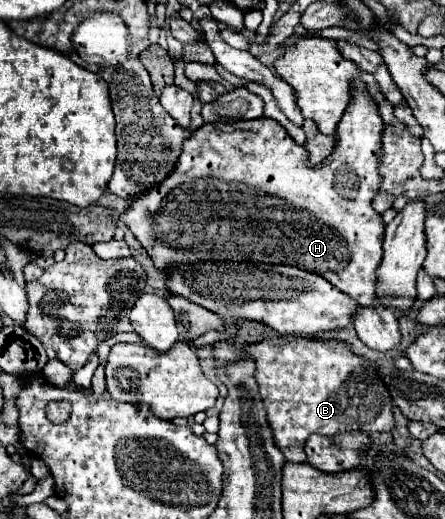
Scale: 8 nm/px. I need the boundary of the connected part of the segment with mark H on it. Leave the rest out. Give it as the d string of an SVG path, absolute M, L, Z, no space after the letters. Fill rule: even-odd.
M355 84L353 100L337 126L335 154L315 169L310 169L306 149L298 145L277 120L205 122L183 140L171 174L155 188L127 200L127 208L119 214L119 220L135 234L161 272L205 260L287 264L319 274L343 294L351 296L359 306L375 308L379 304L377 268L383 258L385 222L381 214L373 210L371 202L383 180L379 174L383 154L381 134L383 120L363 84Z

